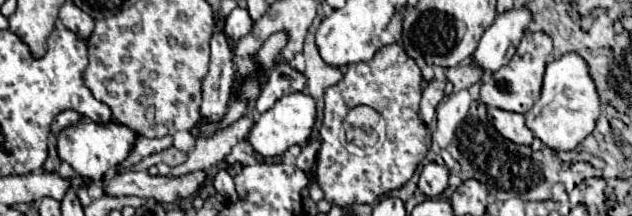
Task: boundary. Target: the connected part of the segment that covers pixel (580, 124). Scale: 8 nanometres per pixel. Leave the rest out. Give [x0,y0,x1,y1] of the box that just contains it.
[527,53,601,151]

